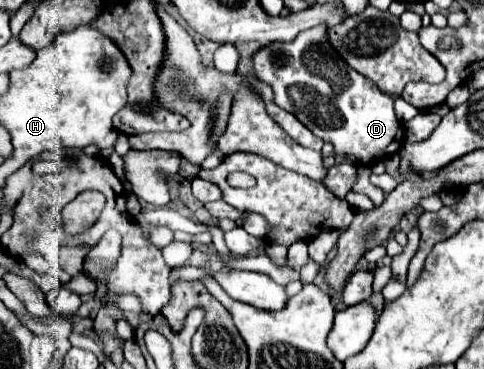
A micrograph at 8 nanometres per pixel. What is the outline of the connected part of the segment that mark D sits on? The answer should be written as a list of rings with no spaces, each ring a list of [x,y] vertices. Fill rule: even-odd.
[[[315,26],[313,30],[303,30],[293,42],[275,42],[275,46],[265,46],[253,54],[253,70],[257,78],[265,80],[275,94],[275,104],[287,112],[293,112],[315,136],[331,142],[337,156],[349,158],[355,166],[369,166],[375,160],[381,160],[387,154],[393,154],[403,144],[405,132],[403,124],[397,120],[393,110],[393,98],[377,90],[369,78],[349,68],[349,64],[337,58],[337,52],[329,46],[327,26]]]

